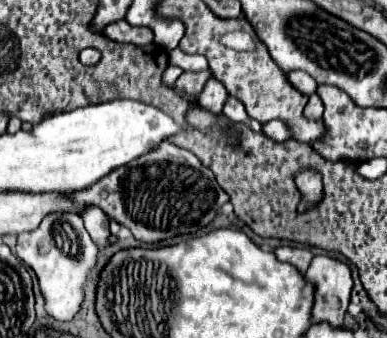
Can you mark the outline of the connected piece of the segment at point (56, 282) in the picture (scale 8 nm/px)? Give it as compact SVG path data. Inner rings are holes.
M49 214L37 230L33 232L23 232L17 236L17 258L23 260L35 274L37 274L37 280L39 280L39 288L41 288L41 294L45 298L45 310L49 316L53 316L55 320L61 320L61 322L69 322L79 310L81 310L81 304L85 300L85 282L87 282L87 276L91 272L91 268L97 264L97 246L95 242L89 238L85 226L83 226L83 218L77 216L77 214ZM59 222L67 222L75 234L77 234L77 240L79 240L79 254L75 258L71 256L65 256L61 252L61 248L57 248L55 244L55 238L53 238L53 230L55 230L55 224Z

